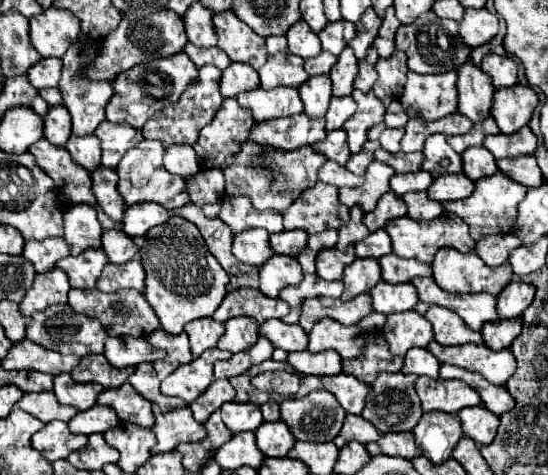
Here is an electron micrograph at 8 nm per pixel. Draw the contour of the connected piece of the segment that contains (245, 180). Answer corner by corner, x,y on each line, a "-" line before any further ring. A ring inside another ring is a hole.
241,141
241,151
225,165
221,165
225,175
225,193
227,195
247,195
253,201
253,207
257,211
279,211
283,213
305,189
313,187
317,183
317,173
321,165
327,161
327,157
321,157
311,145
303,145
301,149
283,151
283,149
263,149
263,145
257,145
255,141

